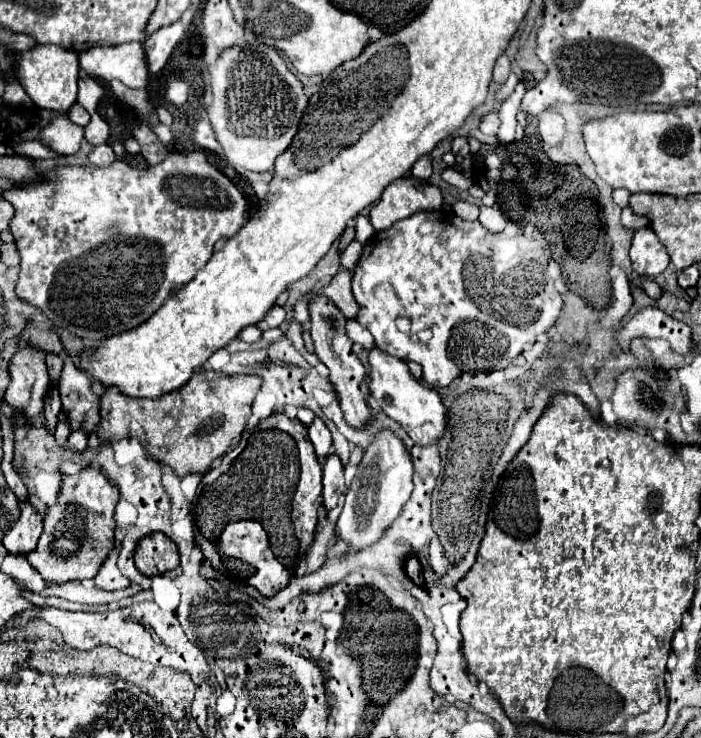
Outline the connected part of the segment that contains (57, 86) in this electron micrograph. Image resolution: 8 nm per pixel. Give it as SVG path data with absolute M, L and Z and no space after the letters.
M35 46L17 56L15 78L23 86L23 90L29 92L29 98L39 108L67 114L71 110L71 106L77 104L79 66L77 66L77 54L71 50L65 50L59 46Z

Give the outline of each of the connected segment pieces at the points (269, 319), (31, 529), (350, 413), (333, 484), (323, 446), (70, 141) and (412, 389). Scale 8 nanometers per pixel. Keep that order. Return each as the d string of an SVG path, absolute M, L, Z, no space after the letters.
M271 306L269 308L269 312L267 312L267 316L263 318L263 320L259 320L259 324L257 324L257 328L259 330L269 330L269 328L277 328L277 326L281 326L283 324L283 320L285 320L285 310L281 308L281 306Z
M19 500L21 516L17 524L3 538L3 546L11 554L29 554L43 532L43 516L33 508L31 500Z
M317 298L311 304L311 324L313 324L311 336L315 342L315 352L321 358L321 362L331 370L331 384L339 394L339 402L341 402L345 420L347 420L347 424L361 428L367 420L371 420L373 412L367 404L367 386L363 384L365 368L351 350L353 342L345 336L345 318L327 298Z
M331 454L323 462L323 506L325 510L333 510L343 494L345 478L343 478L343 464L339 456Z
M315 418L309 426L309 438L315 446L315 454L319 460L325 460L325 456L331 452L331 432L329 428L323 424L321 418Z
M67 116L55 118L45 130L41 132L41 142L49 148L53 148L59 154L71 156L79 150L79 144L83 140L83 128L73 124Z
M379 348L369 350L369 388L373 398L377 400L379 408L393 420L397 420L405 432L417 442L417 444L433 444L443 436L445 430L445 408L441 404L441 398L435 390L423 388L409 372L405 360L399 360L395 356L387 356Z

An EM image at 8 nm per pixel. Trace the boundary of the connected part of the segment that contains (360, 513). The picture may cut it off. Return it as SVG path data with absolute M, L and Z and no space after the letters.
M383 428L375 434L373 444L367 446L363 460L357 466L357 474L351 482L351 490L345 494L345 504L337 520L341 538L349 542L349 546L355 550L375 544L391 526L391 522L399 516L411 492L413 492L411 454L407 454L407 450L403 448L403 440L399 440L391 430Z

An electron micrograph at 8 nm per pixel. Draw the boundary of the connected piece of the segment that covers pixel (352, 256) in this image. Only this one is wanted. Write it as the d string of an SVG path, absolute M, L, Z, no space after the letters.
M353 240L353 242L341 252L341 264L343 264L345 268L349 268L349 270L355 268L355 264L358 264L362 256L363 248L363 244L357 240Z

